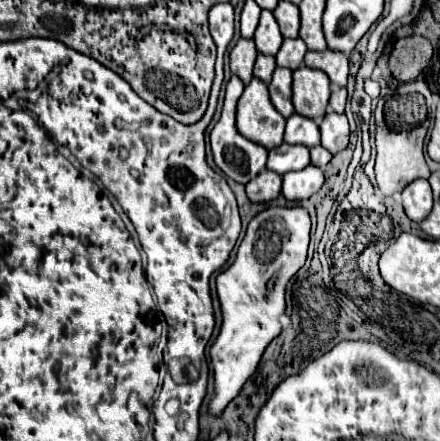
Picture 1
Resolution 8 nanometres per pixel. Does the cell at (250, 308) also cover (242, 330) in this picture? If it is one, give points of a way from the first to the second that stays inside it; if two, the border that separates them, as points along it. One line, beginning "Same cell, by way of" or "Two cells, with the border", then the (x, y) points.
Same cell, by way of (244, 319)

